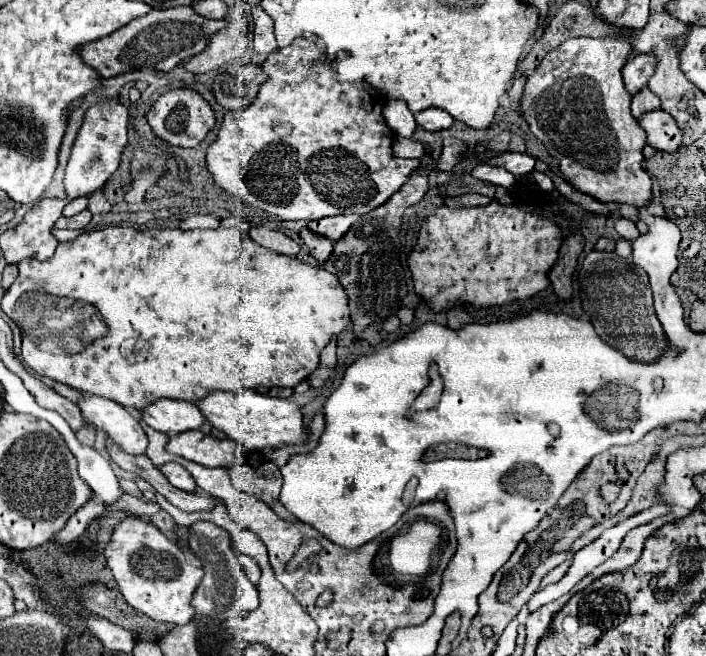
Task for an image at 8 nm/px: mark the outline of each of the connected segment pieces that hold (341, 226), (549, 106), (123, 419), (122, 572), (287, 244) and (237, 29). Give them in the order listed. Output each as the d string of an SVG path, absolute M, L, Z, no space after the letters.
M328 216L322 220L310 222L310 230L326 236L330 240L338 240L340 236L344 236L348 232L348 228L354 224L354 220L356 220L356 216Z
M572 38L566 40L560 48L546 54L546 58L540 62L540 66L534 70L534 74L528 76L524 94L520 100L520 114L526 118L532 134L548 146L546 150L558 158L560 170L566 174L566 178L584 194L600 200L600 202L626 202L636 208L646 206L652 198L652 178L642 168L642 148L646 146L646 132L638 124L636 118L640 118L646 112L658 110L660 100L656 94L652 94L646 86L630 96L624 88L622 80L622 66L628 60L628 54L632 52L628 42L604 38Z
M82 396L78 400L82 416L98 430L106 432L128 454L144 454L148 438L140 422L118 402L100 396Z
M134 514L120 520L110 536L110 542L106 544L104 556L122 596L132 608L160 622L186 624L192 620L194 610L190 606L190 598L204 572L202 568L192 566L184 552L174 542L170 542L150 520Z
M256 226L256 228L250 228L250 238L264 248L292 256L292 238L288 238L286 234L282 234L278 230L272 230L266 226Z
M240 2L230 6L230 12L226 16L230 22L228 28L220 30L218 34L212 36L210 44L206 46L204 52L196 54L192 60L184 64L186 70L192 74L204 74L210 70L216 70L224 64L236 62L248 46L248 18L244 16L244 8Z

